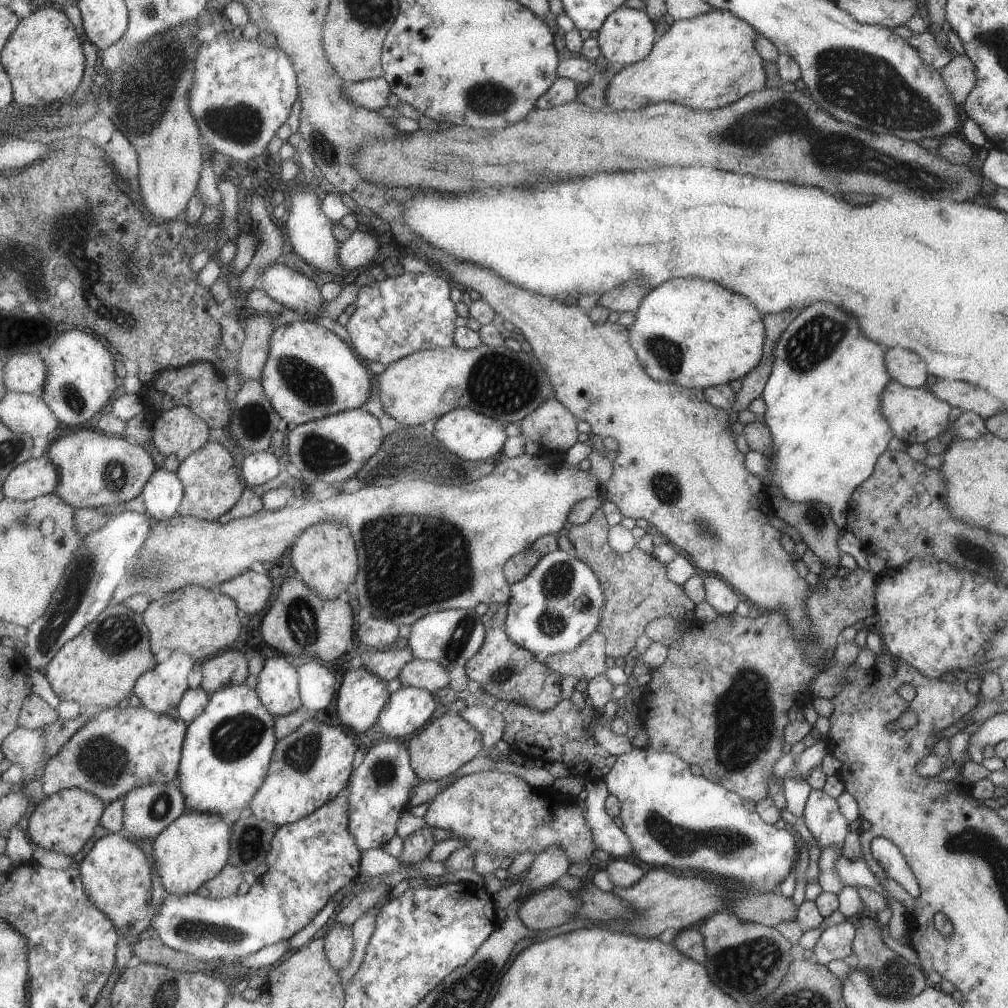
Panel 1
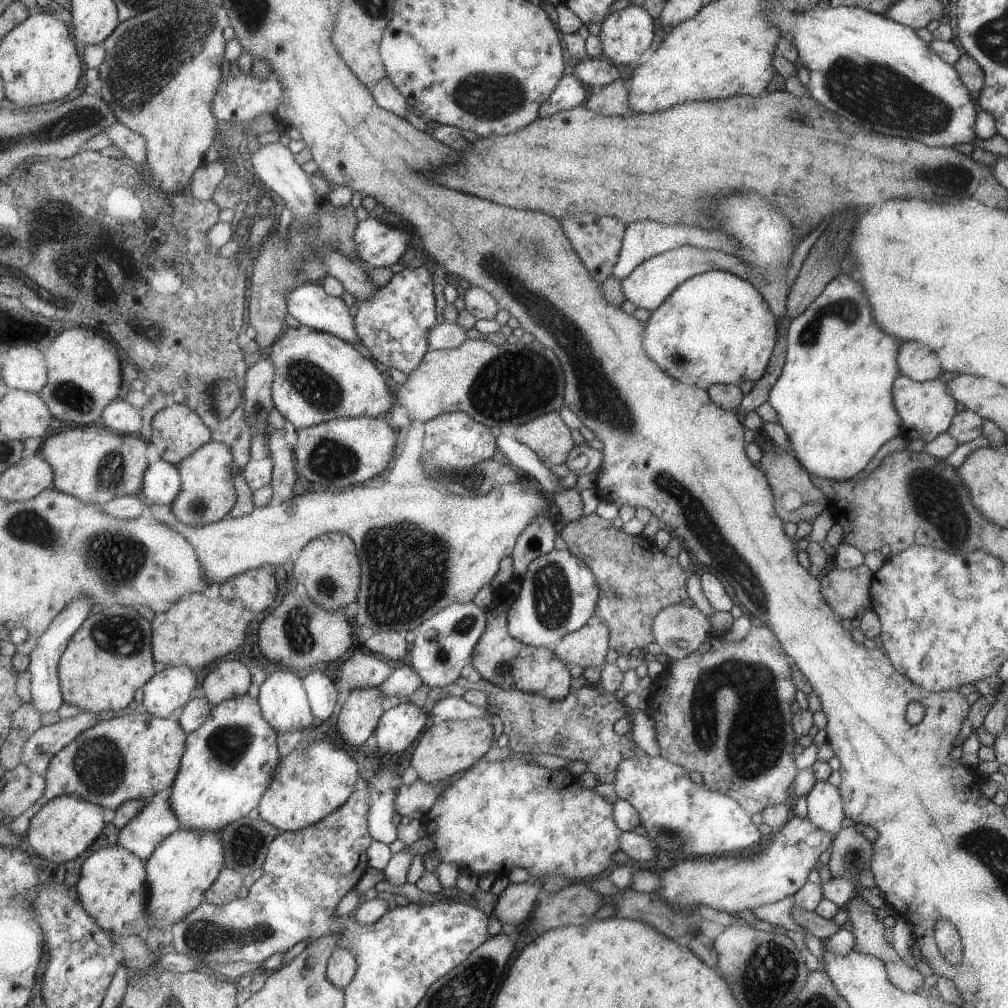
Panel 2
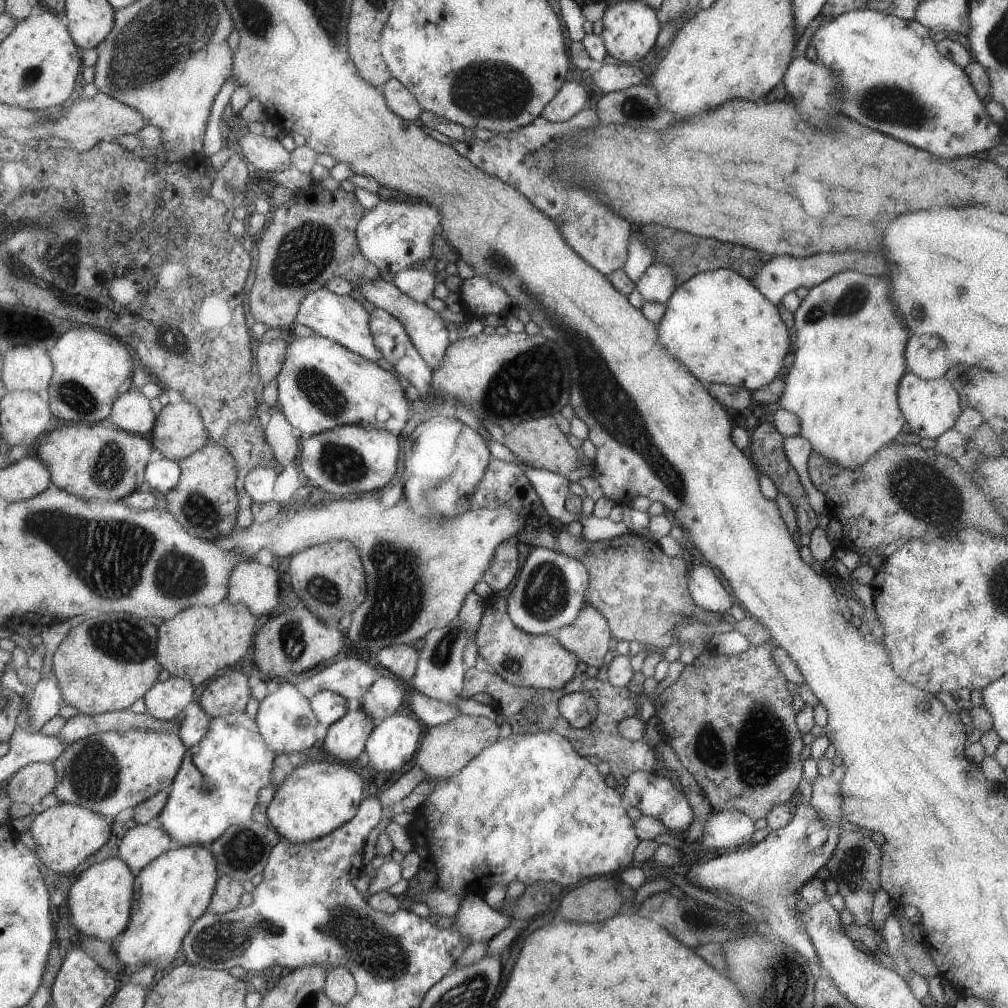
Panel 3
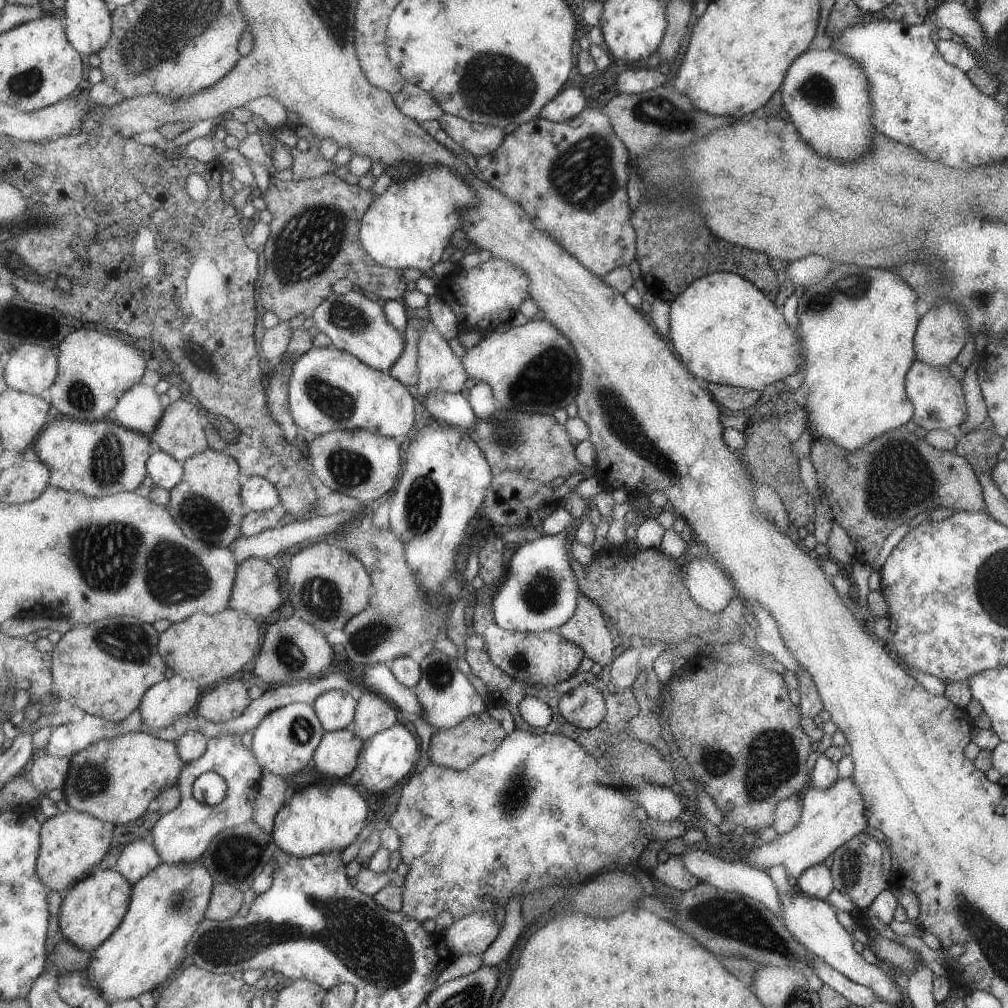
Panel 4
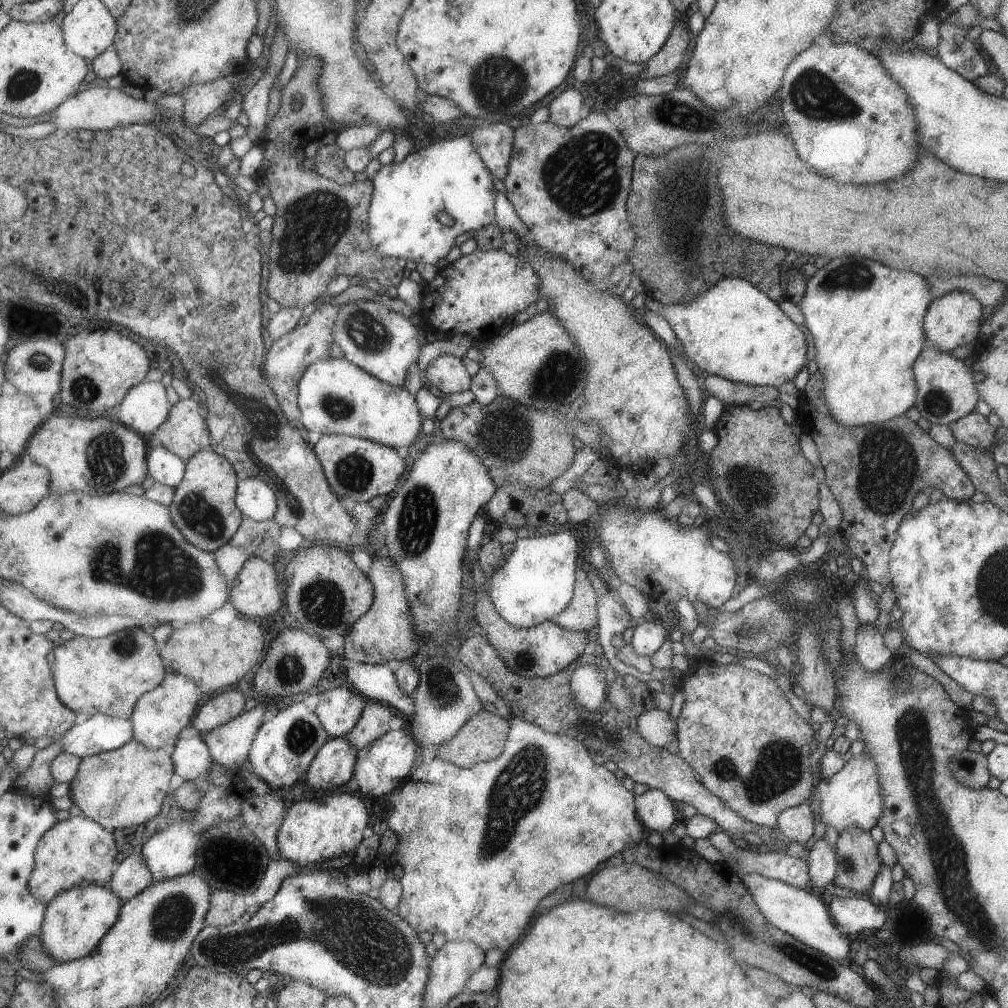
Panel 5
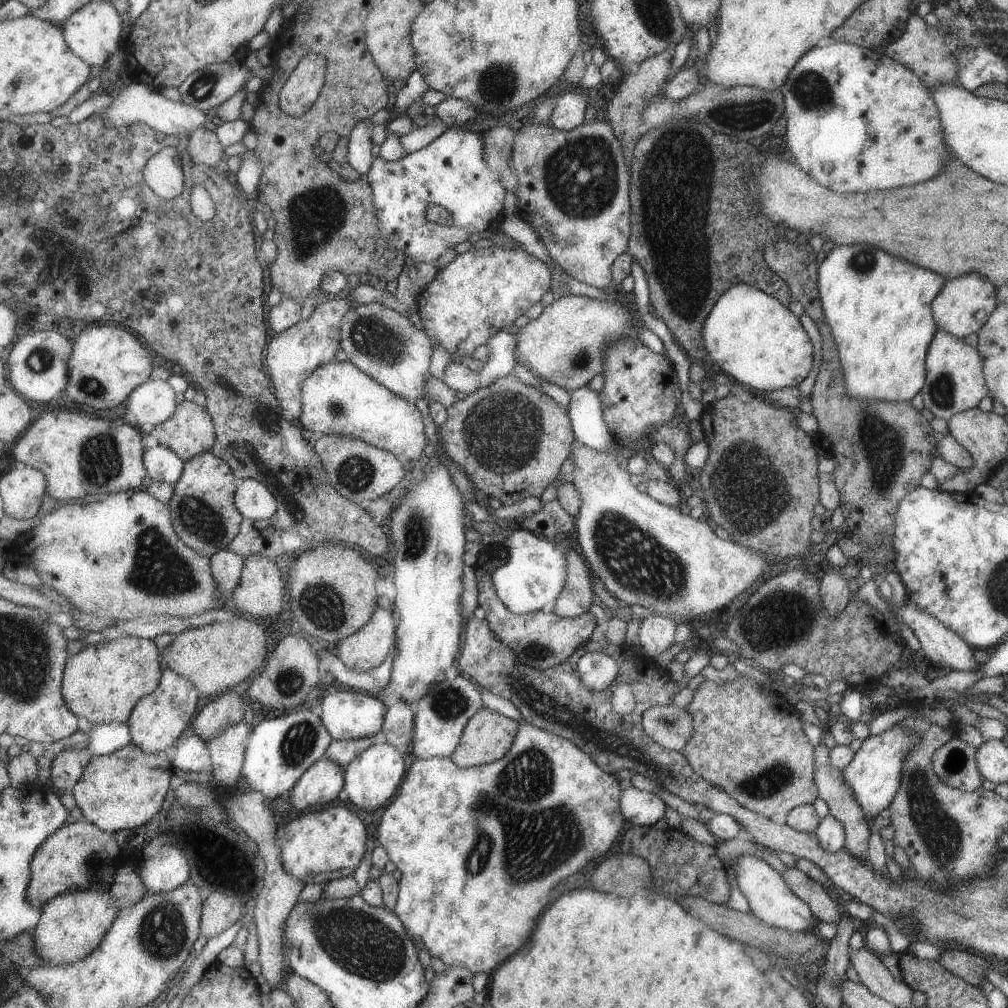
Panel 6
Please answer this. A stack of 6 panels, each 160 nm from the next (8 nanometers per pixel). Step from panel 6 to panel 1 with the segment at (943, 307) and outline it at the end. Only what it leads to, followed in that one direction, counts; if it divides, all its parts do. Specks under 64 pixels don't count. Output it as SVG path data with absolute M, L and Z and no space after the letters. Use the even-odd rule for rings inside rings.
M891 348L887 358L885 358L885 372L897 384L907 388L919 388L928 385L930 379L927 370L925 370L925 364L915 352Z

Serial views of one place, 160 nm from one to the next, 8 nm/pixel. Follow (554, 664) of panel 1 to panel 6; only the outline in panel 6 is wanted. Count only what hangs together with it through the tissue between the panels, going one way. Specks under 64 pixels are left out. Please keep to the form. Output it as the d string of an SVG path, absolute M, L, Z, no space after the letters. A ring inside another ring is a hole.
M573 548L566 550L568 579L557 597L553 611L562 617L576 617L589 611L593 602L598 602L593 592L593 576L590 564L583 553Z

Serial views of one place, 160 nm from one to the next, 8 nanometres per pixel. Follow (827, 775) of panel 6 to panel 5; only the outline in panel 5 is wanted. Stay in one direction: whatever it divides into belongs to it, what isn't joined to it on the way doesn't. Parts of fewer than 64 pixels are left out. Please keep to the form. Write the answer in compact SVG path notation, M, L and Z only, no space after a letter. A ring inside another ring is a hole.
M853 826L841 831L834 849L837 866L833 883L848 888L854 896L866 895L881 864L868 831Z

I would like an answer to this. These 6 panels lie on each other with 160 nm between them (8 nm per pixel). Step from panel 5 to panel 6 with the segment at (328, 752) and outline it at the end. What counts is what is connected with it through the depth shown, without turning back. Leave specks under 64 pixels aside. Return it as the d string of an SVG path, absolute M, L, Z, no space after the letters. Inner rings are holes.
M321 757L305 774L299 779L299 782L290 791L290 804L292 810L309 810L319 804L329 804L335 802L344 789L346 769L340 764L335 763L330 758Z

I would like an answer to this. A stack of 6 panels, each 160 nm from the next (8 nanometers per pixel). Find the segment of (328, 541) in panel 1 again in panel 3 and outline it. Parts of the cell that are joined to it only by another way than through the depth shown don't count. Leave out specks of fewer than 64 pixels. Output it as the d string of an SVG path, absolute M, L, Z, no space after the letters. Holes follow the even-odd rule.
M329 540L292 556L289 574L304 606L323 622L337 625L347 614L354 614L368 596L367 576L359 549L345 540Z

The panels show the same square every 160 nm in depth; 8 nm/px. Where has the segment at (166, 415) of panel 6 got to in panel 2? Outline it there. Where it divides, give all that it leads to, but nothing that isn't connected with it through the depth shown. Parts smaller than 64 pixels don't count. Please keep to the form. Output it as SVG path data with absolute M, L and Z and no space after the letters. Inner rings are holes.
M121 396L108 406L101 417L101 424L118 433L139 436L144 425L142 410Z

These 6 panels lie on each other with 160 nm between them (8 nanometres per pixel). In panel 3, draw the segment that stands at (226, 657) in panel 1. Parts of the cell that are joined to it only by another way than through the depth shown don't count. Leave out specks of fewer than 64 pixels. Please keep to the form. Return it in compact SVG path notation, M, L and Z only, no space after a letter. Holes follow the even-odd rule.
M234 667L206 686L199 705L213 718L244 712L251 698L249 676Z

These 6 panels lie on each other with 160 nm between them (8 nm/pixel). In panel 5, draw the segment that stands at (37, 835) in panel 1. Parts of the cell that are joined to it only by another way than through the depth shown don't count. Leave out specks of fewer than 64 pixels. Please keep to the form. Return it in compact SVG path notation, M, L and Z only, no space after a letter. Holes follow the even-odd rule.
M80 815L61 821L44 834L36 850L36 867L30 880L31 892L46 905L63 891L93 884L104 885L119 850L115 836L93 819Z

